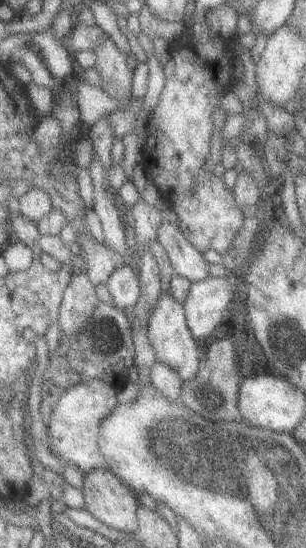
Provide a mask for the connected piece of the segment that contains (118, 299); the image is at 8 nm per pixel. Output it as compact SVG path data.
M121 266L112 271L105 281L113 307L120 310L131 309L139 296L137 275L128 267Z

